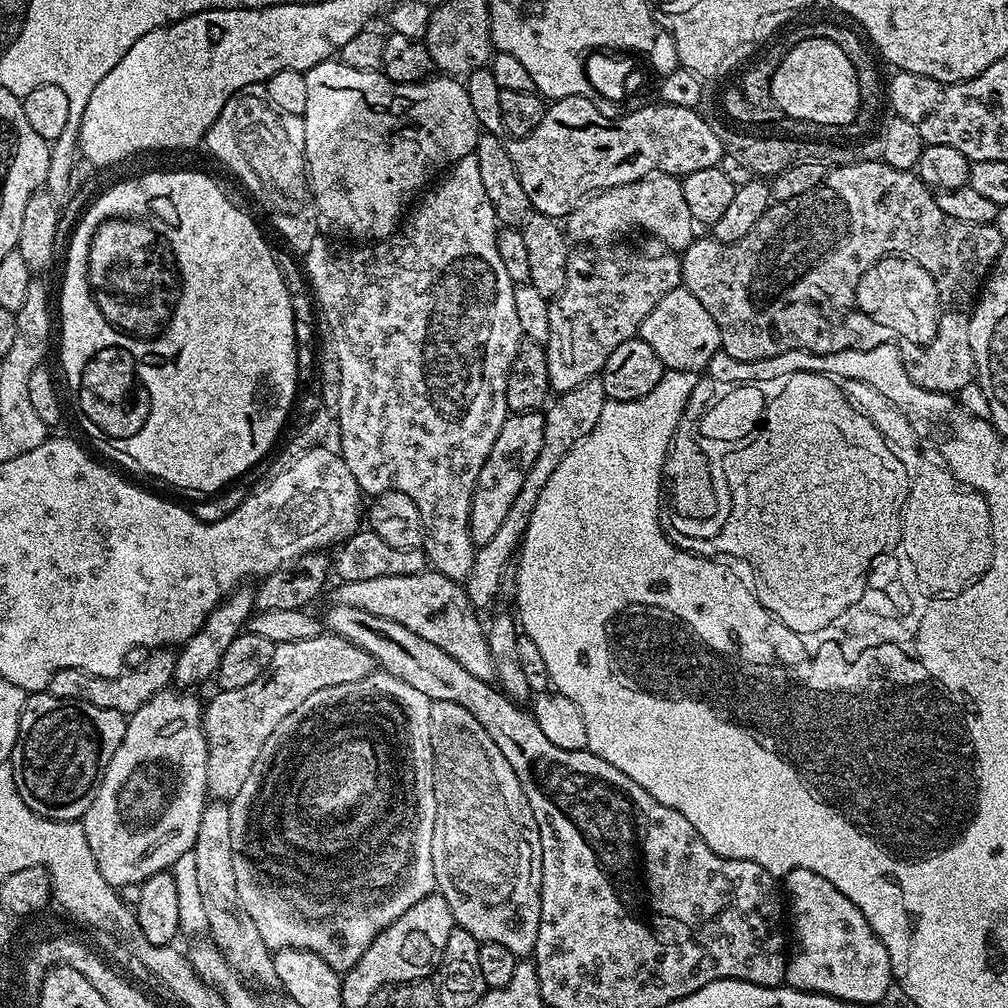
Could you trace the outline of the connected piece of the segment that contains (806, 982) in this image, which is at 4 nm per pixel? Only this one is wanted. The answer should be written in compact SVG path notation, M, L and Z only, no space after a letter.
M795 868L787 872L782 878L782 892L786 897L786 912L790 917L790 928L796 931L796 940L800 943L800 949L791 953L788 969L784 975L787 987L797 988L800 992L817 992L830 998L838 998L850 1002L853 1006L860 1004L876 1004L888 992L888 987L893 987L892 967L890 966L890 954L886 954L886 946L870 930L870 922L822 874L814 874L814 870L802 870Z

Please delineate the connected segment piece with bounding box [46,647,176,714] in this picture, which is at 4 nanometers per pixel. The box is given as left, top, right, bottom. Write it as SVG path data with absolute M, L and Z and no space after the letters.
M163 647L149 651L145 656L148 657L137 668L129 667L119 674L95 676L86 674L82 670L63 668L54 674L54 678L50 678L46 691L54 698L66 698L86 702L90 706L102 706L102 710L118 710L125 714L137 712L142 710L142 706L146 706L146 702L150 702L150 698L165 691L174 681L175 651Z

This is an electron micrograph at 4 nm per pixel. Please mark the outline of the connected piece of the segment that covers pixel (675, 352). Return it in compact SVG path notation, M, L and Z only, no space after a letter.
M683 286L670 290L670 294L666 294L666 298L662 298L662 302L658 302L658 306L654 306L650 314L646 314L646 322L642 322L638 336L646 342L646 346L650 346L650 350L654 350L654 354L658 354L665 369L674 372L703 373L710 358L714 358L714 354L720 351L718 322L710 318L706 306L702 306L702 302L698 302L698 298L694 298L694 294L690 294L690 290Z

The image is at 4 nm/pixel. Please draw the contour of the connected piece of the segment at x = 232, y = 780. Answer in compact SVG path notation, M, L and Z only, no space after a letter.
M321 634L314 638L302 638L302 642L286 642L276 645L274 658L270 658L270 666L250 682L250 686L238 686L238 690L220 690L209 704L202 708L204 717L204 733L208 747L208 795L216 802L231 802L234 794L242 790L254 761L258 754L262 754L262 746L266 746L266 738L274 734L274 726L282 722L282 718L296 716L298 706L315 694L318 690L326 690L326 686L346 686L347 684L359 685L360 681L373 675L374 661L366 650L354 646L354 642L346 642L346 638Z

